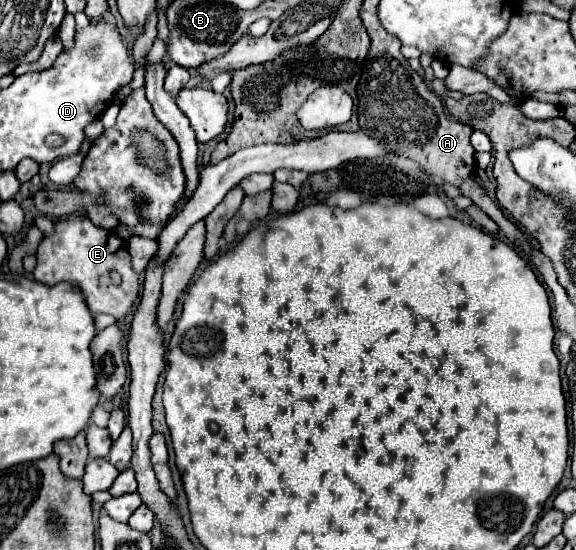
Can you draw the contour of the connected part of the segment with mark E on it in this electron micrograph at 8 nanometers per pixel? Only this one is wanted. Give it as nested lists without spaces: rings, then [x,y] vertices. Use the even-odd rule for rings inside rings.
[[[84,216],[58,220],[56,232],[52,236],[46,236],[38,244],[36,260],[38,264],[32,276],[38,282],[46,286],[68,282],[80,288],[92,314],[102,312],[102,314],[112,314],[116,320],[122,320],[136,308],[140,296],[140,284],[136,272],[130,268],[130,256],[126,244],[116,234],[94,226]],[[110,272],[118,272],[120,284],[112,284]]]

